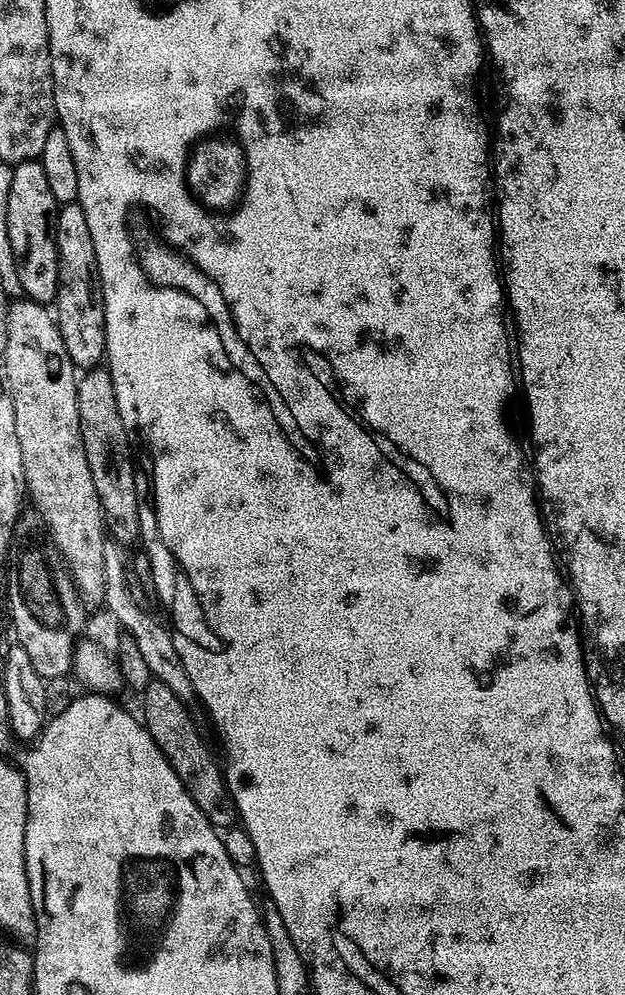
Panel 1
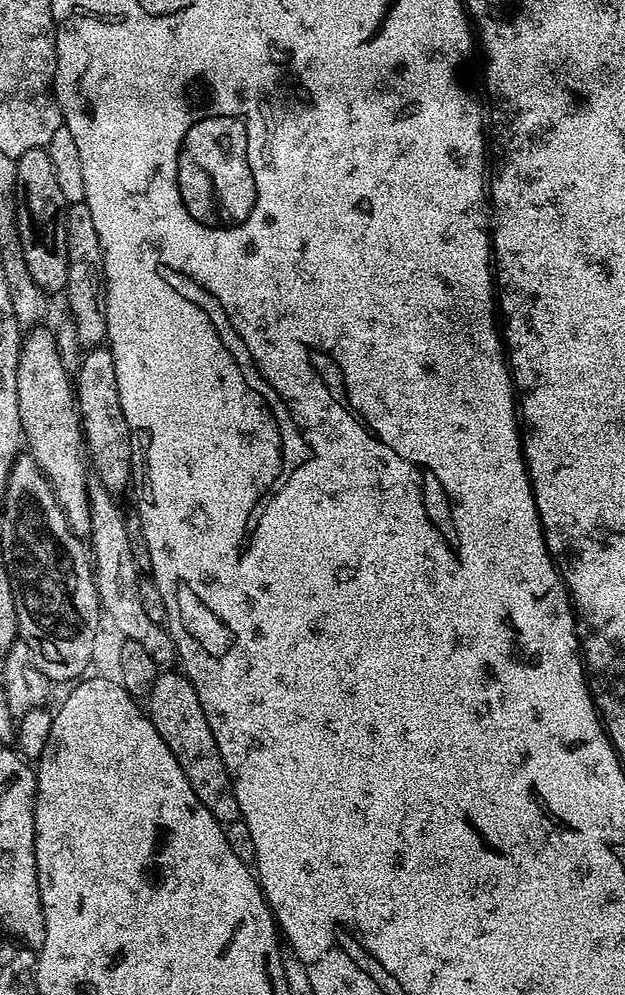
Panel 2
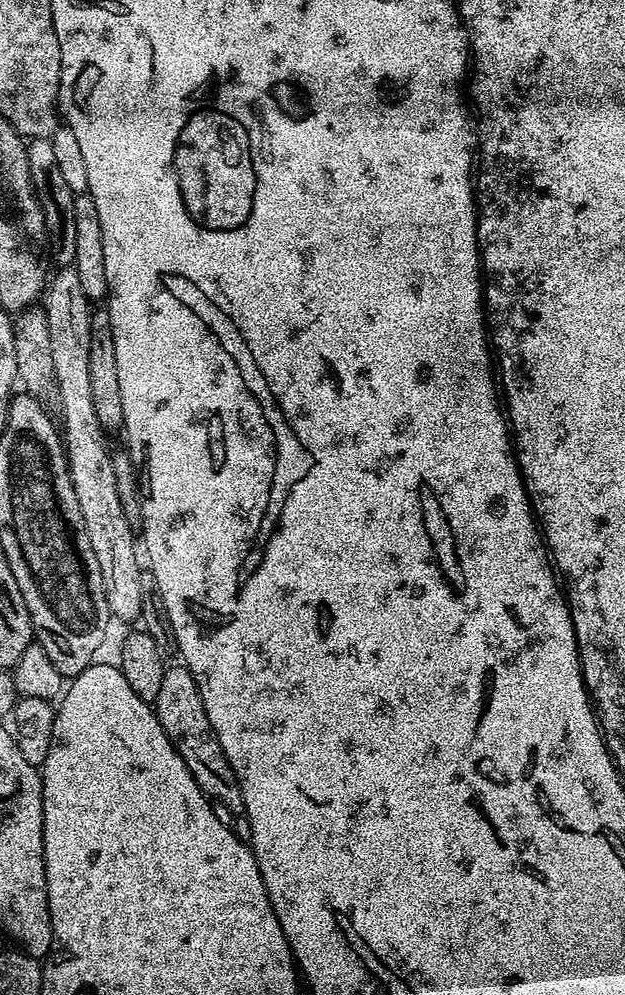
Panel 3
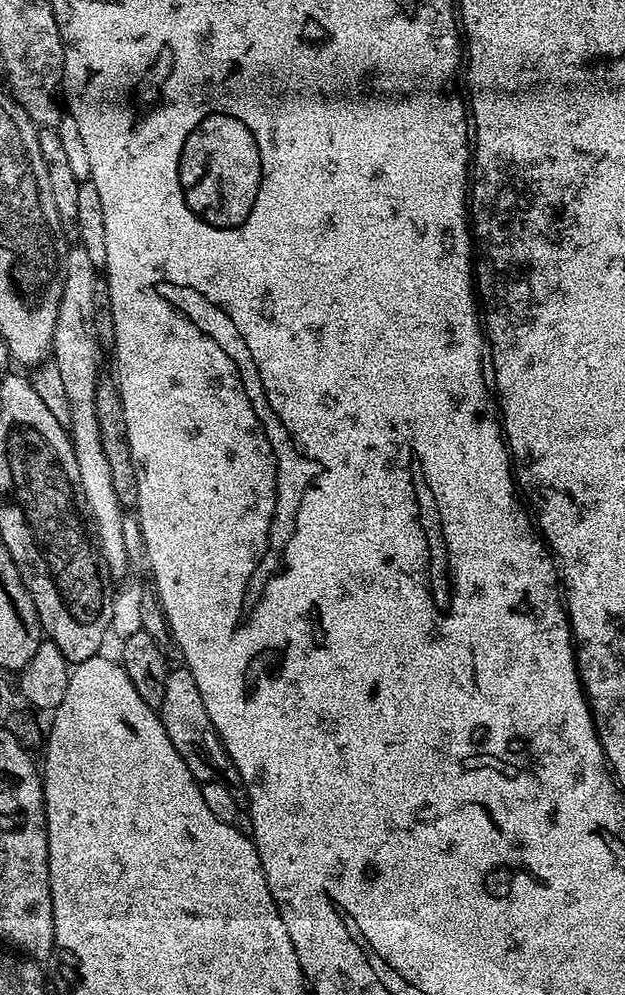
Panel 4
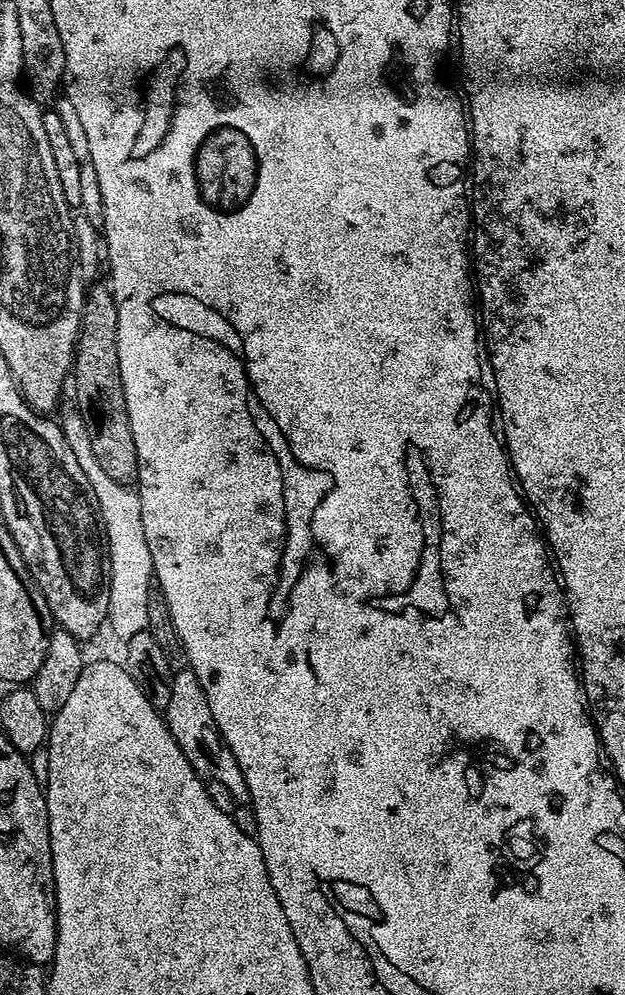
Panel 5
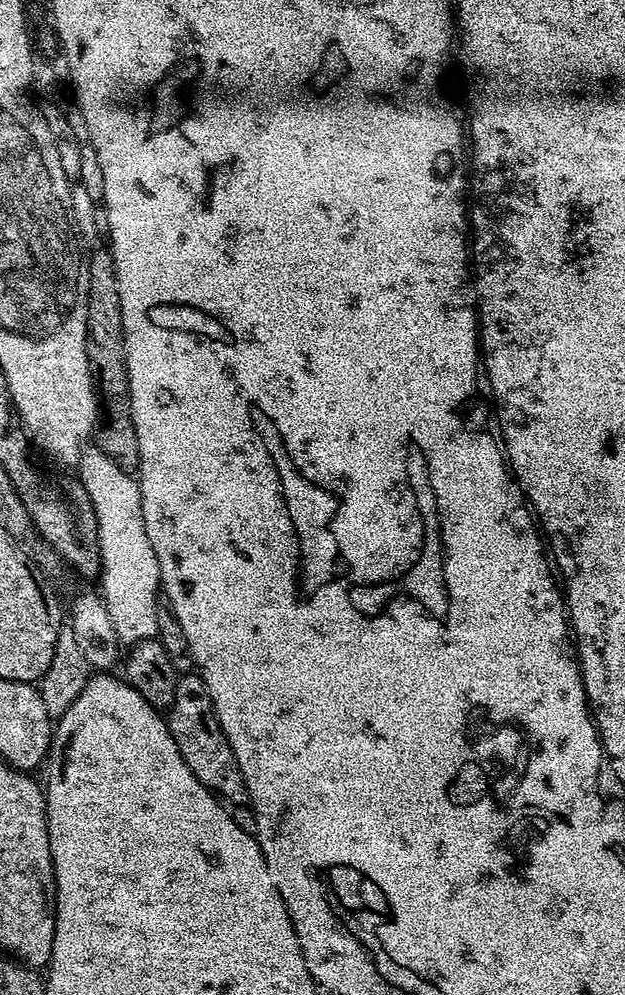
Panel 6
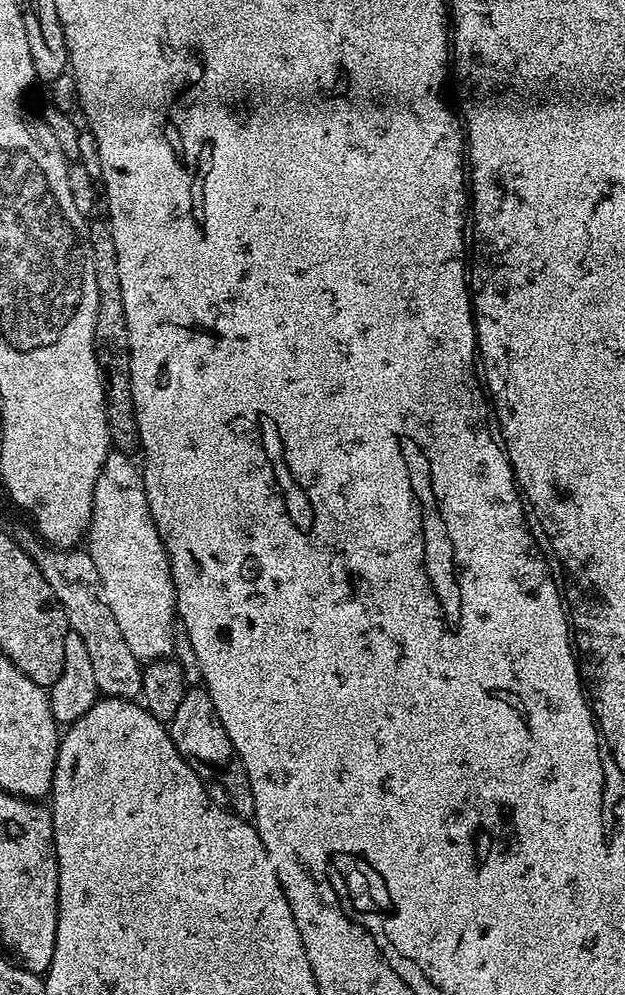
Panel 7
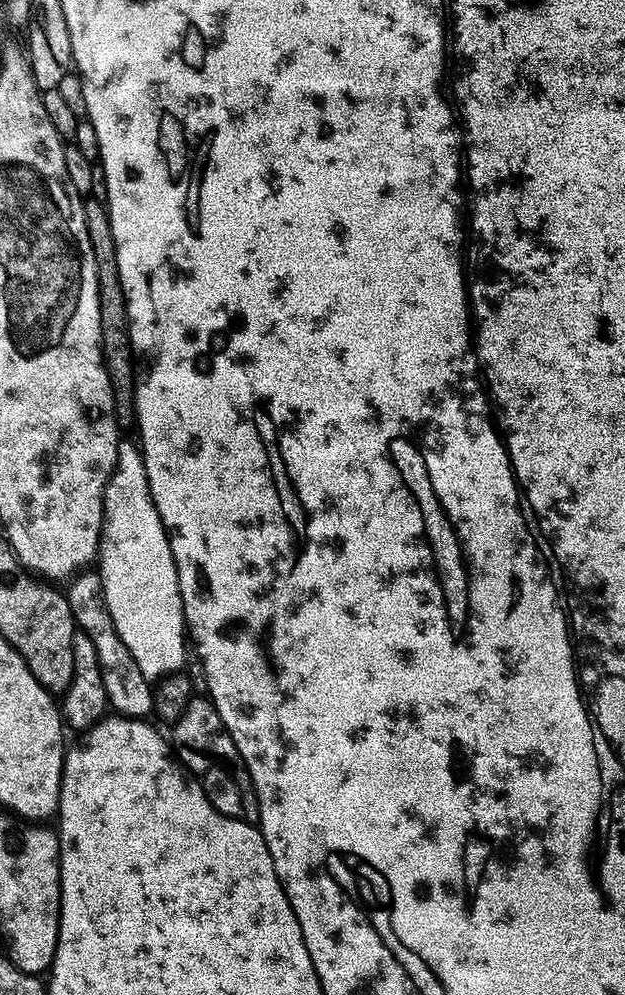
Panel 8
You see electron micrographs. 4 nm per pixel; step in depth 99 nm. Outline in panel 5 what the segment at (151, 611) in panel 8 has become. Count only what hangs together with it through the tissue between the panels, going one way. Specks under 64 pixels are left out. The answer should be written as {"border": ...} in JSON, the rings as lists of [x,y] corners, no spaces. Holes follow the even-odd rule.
{"border":[[[78,438],[78,440],[71,440],[69,444],[76,444],[74,450],[74,459],[78,461],[78,466],[82,466],[82,474],[86,474],[86,482],[90,482],[90,490],[94,490],[94,498],[96,499],[96,506],[98,509],[98,520],[102,525],[102,536],[108,539],[108,548],[106,544],[106,575],[108,578],[108,619],[106,621],[107,627],[112,627],[114,635],[120,639],[120,642],[127,642],[130,638],[134,638],[134,634],[145,631],[149,627],[148,625],[148,591],[153,591],[154,588],[154,573],[152,571],[152,559],[150,558],[150,546],[146,546],[146,530],[142,530],[142,506],[140,505],[140,493],[135,487],[119,484],[110,478],[106,471],[102,470],[101,463],[98,462],[94,456],[94,449],[91,444],[84,444],[84,438]]]}

